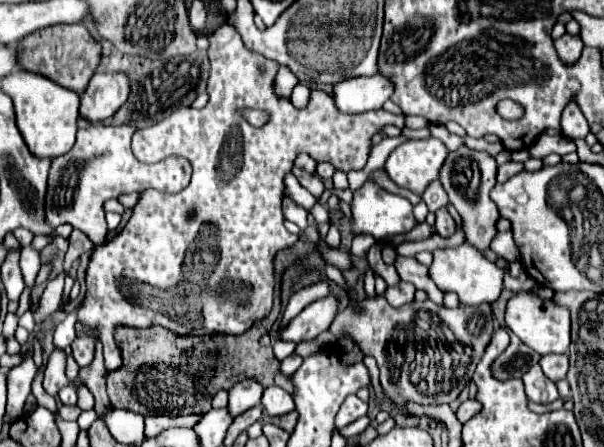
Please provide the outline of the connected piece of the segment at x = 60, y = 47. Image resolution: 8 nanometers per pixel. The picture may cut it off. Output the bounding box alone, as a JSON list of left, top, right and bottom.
[16,24,100,94]

